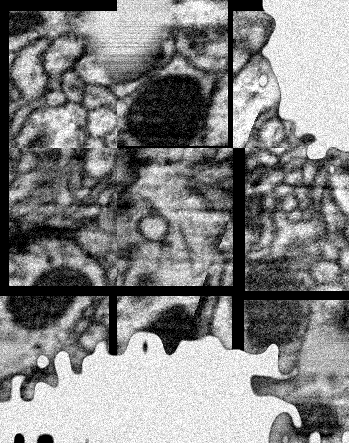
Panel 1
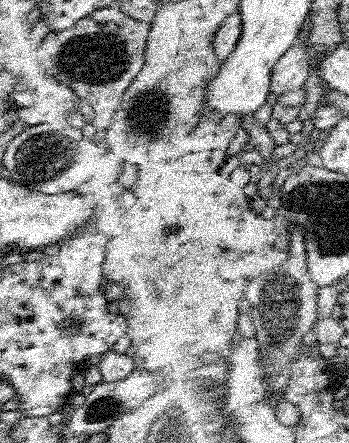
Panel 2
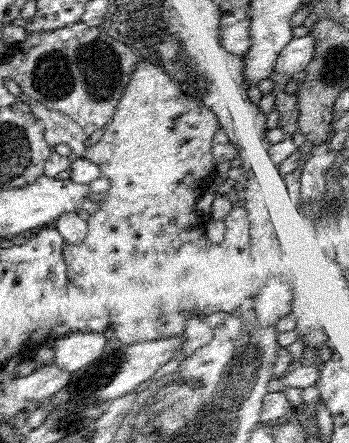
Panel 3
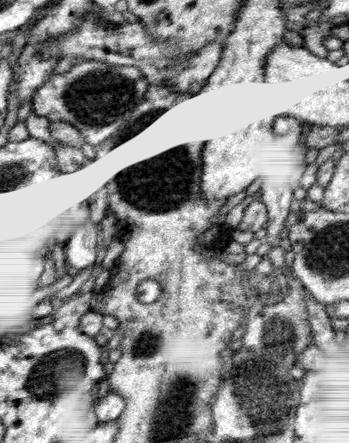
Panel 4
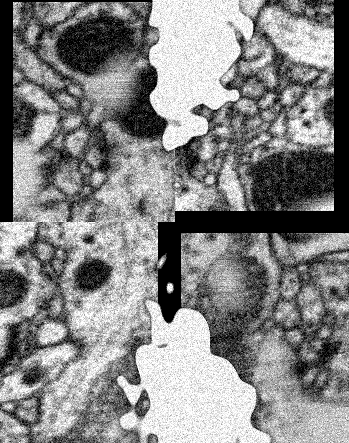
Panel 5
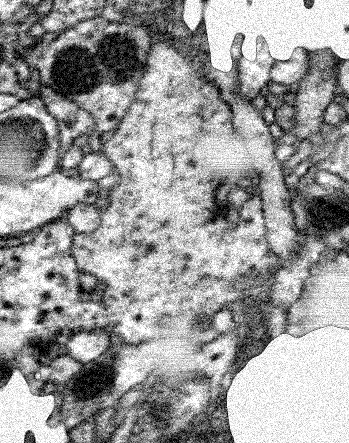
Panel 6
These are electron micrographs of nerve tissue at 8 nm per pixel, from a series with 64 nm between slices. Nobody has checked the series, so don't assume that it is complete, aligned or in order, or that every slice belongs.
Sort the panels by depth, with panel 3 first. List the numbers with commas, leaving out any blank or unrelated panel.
3, 6, 2, 5, 4, 1

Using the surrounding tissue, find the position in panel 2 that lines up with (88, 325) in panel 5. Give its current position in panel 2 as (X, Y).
(155, 362)

